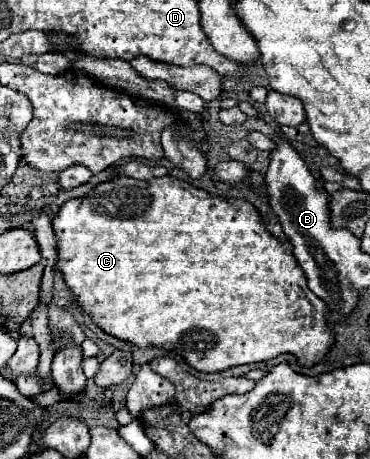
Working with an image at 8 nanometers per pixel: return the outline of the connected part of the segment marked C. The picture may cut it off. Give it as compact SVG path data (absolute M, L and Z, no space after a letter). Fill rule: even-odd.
M116 177L112 181L96 185L94 191L88 193L86 197L66 201L62 205L62 209L58 211L56 219L52 221L52 227L54 227L56 241L58 241L56 269L62 271L66 285L78 297L80 305L92 315L94 323L118 339L130 341L138 347L156 345L156 347L164 347L166 351L176 351L194 369L198 369L202 373L226 371L234 365L260 363L260 361L274 359L282 353L292 353L298 357L298 363L302 367L312 367L312 365L320 363L336 343L336 337L334 337L334 333L328 325L328 317L326 317L328 305L310 291L308 279L292 255L292 245L288 241L276 239L266 229L256 207L252 207L252 203L248 203L246 199L224 199L218 195L210 195L204 189L198 189L176 177L160 177L160 179L150 179L150 181L140 181L140 179L132 179L132 177Z

